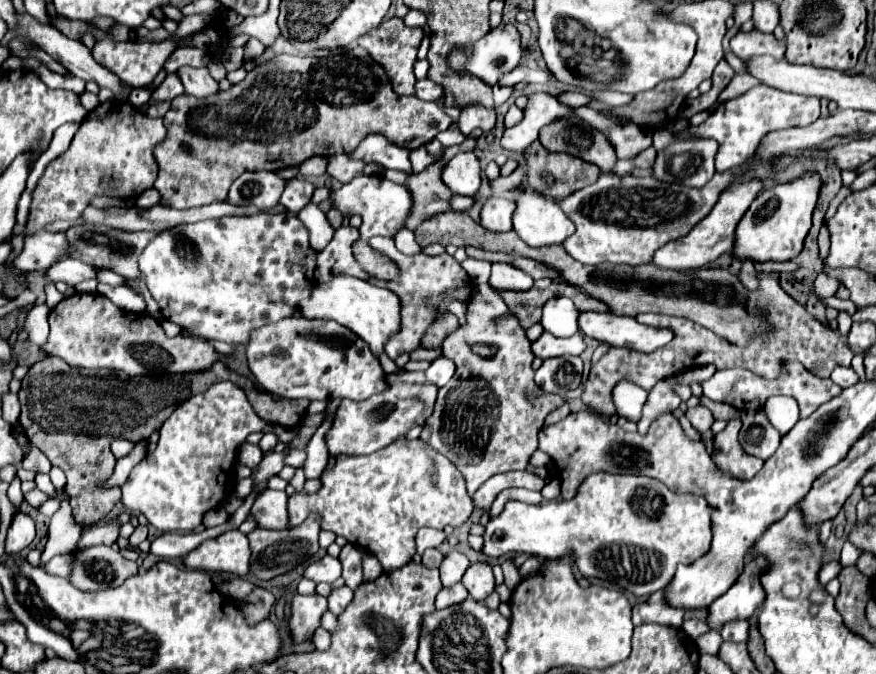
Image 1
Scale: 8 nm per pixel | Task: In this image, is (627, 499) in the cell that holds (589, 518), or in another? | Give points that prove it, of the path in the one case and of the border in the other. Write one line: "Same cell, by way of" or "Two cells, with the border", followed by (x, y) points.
Same cell, by way of (606, 505)

